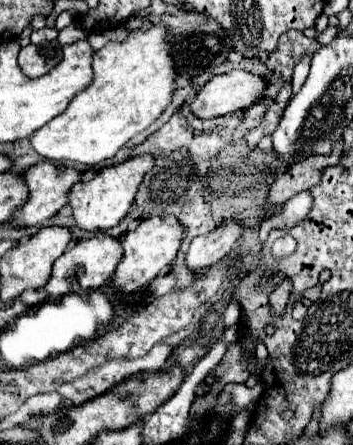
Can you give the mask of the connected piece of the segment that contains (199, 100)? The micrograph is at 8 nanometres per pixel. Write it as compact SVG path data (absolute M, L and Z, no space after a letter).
M230 71L224 75L214 75L194 97L190 109L196 117L210 119L222 117L226 113L234 113L250 107L258 99L262 99L262 89L266 79L246 73L246 71Z

